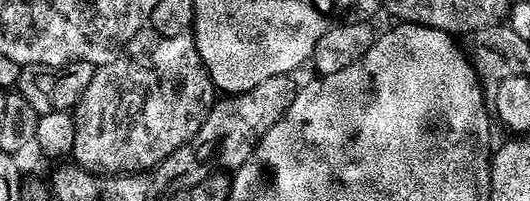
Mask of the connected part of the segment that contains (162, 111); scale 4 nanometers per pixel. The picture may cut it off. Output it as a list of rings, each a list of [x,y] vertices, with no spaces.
[[[144,28],[128,40],[121,54],[95,69],[92,84],[88,84],[84,96],[74,107],[76,144],[73,161],[94,174],[133,174],[151,170],[200,132],[200,124],[204,124],[215,101],[216,91],[200,60],[193,33],[160,36],[160,32]]]

